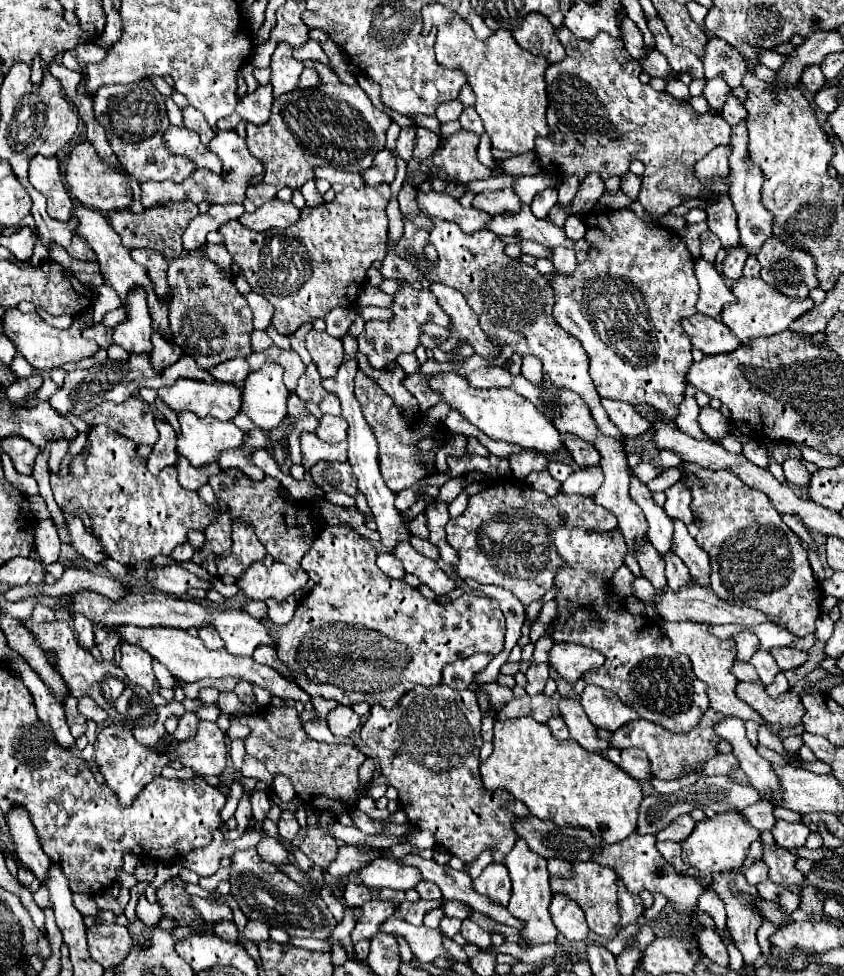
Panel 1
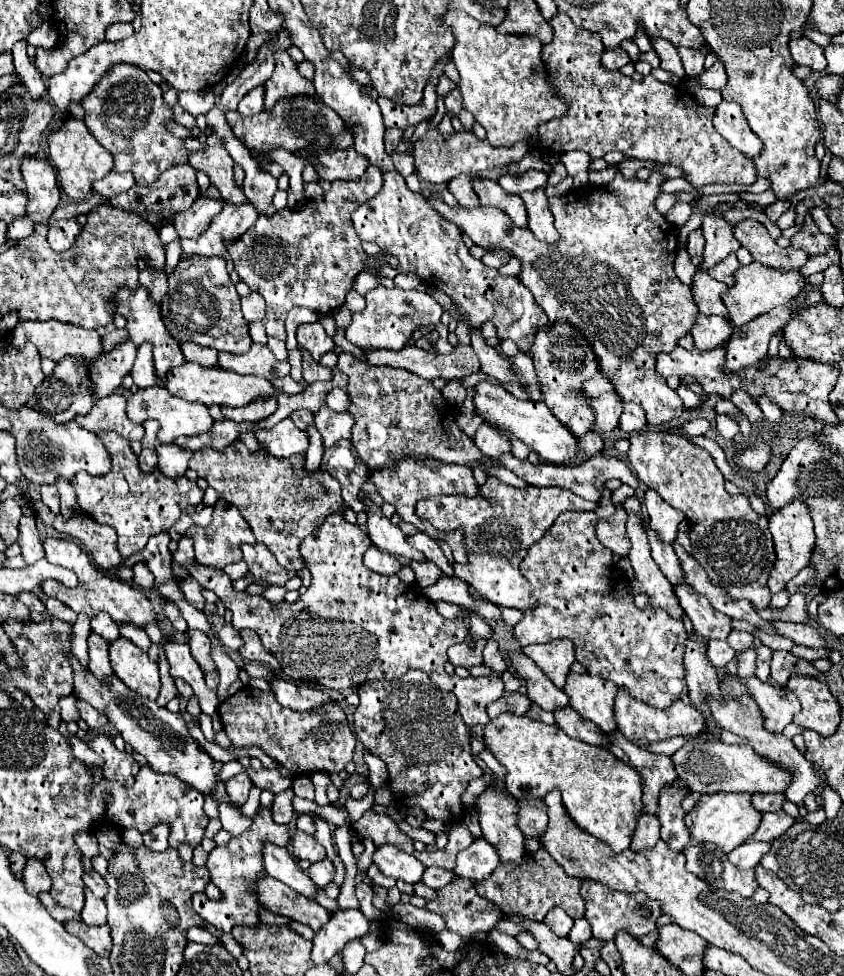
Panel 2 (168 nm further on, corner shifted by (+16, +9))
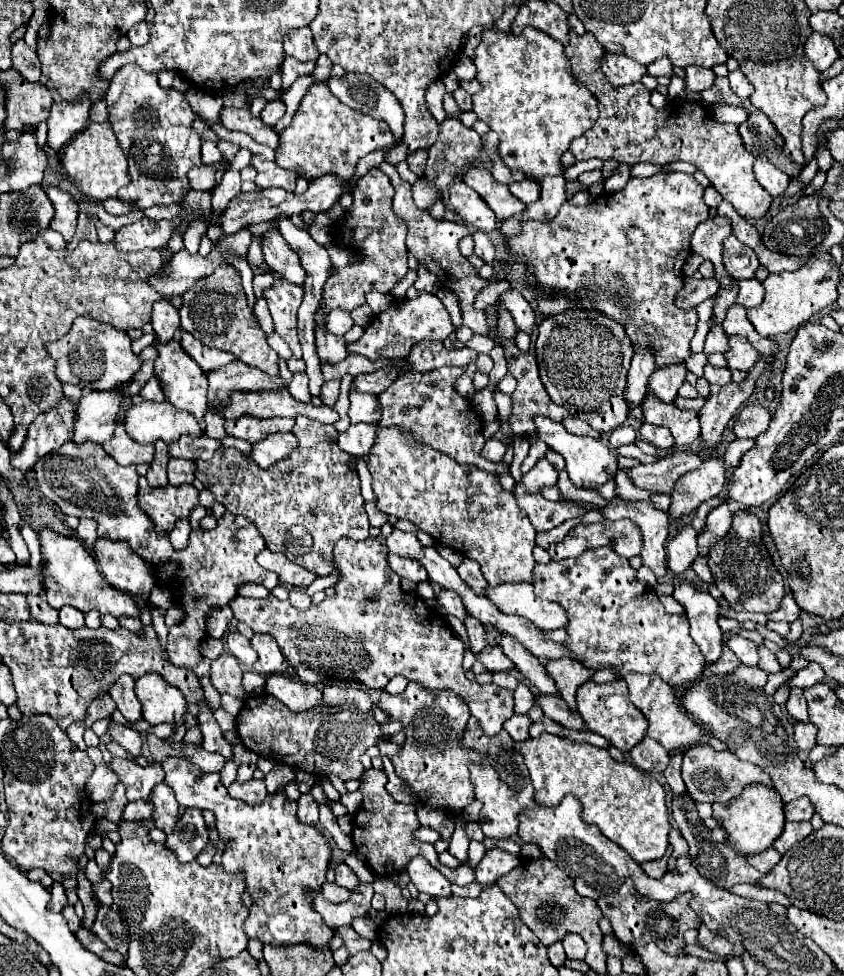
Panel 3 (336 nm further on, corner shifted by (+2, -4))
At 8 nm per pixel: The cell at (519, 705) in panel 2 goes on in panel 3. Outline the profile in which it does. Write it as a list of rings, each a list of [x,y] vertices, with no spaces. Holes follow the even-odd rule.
[[[514,714],[510,720],[504,722],[504,730],[506,730],[516,742],[520,742],[520,740],[526,740],[526,738],[528,738],[528,728],[530,728],[530,724],[532,724],[532,720],[530,720],[528,716],[518,716],[518,714]]]

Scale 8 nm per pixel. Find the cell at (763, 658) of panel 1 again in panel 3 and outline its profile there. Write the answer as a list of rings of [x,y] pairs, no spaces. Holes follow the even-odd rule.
[[[740,664],[736,670],[734,670],[734,676],[740,678],[742,682],[746,682],[750,688],[762,688],[768,680],[768,674],[762,672],[760,668],[750,668],[750,666],[744,666]]]

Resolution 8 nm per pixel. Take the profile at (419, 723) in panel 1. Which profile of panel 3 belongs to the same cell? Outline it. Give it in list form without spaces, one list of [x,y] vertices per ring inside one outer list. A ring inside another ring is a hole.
[[[408,682],[402,694],[382,694],[380,708],[390,712],[392,720],[400,720],[406,732],[402,754],[392,758],[396,774],[412,788],[420,804],[462,812],[474,800],[468,764],[478,762],[478,756],[470,750],[462,750],[460,740],[470,710],[460,696],[454,696],[450,690],[428,690],[418,682]]]

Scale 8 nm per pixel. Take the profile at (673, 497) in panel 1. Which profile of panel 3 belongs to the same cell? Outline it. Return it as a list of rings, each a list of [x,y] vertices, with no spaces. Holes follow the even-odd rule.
[[[684,526],[676,532],[676,536],[668,542],[668,570],[676,576],[686,572],[690,564],[698,556],[698,542],[696,542],[696,530],[692,526]]]

